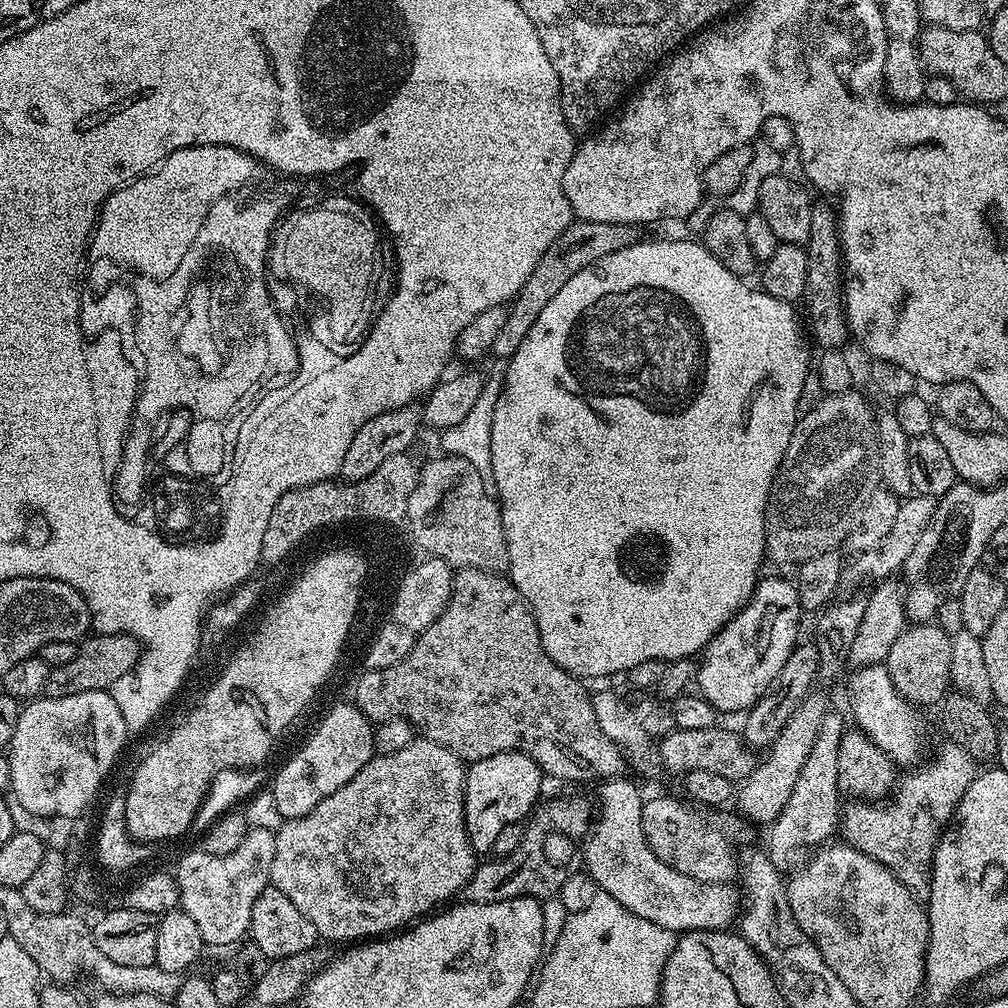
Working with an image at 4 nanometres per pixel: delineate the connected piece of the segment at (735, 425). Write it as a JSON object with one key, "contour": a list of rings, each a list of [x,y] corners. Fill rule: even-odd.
{"contour":[[[695,239],[688,240],[648,240],[626,246],[626,250],[614,250],[614,254],[606,254],[606,258],[597,260],[596,263],[578,270],[546,307],[542,314],[538,314],[538,322],[530,326],[530,334],[522,341],[522,346],[513,356],[507,357],[508,369],[504,372],[504,380],[500,384],[498,394],[498,406],[494,406],[494,418],[490,426],[490,462],[494,466],[494,482],[498,493],[498,503],[502,514],[502,526],[506,534],[506,546],[508,547],[508,570],[512,585],[522,594],[522,598],[532,607],[532,613],[536,619],[536,625],[542,638],[542,646],[550,654],[550,658],[556,661],[558,666],[567,668],[577,678],[584,676],[616,676],[627,674],[638,662],[647,660],[662,660],[671,662],[695,657],[703,653],[704,647],[710,643],[724,629],[724,624],[730,622],[736,613],[752,599],[752,591],[756,589],[761,579],[760,563],[765,563],[764,551],[764,511],[768,509],[768,495],[772,489],[772,483],[776,472],[780,469],[780,463],[784,457],[786,446],[790,446],[790,438],[796,429],[796,421],[801,415],[800,395],[802,394],[802,382],[810,374],[810,360],[808,364],[808,344],[806,332],[800,329],[800,320],[791,303],[787,300],[779,300],[770,294],[766,294],[759,287],[751,288],[748,282],[735,276],[714,254],[705,250],[703,243]]]}

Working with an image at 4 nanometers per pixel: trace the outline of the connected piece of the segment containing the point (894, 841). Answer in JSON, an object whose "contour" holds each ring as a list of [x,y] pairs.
{"contour":[[[950,743],[943,747],[929,764],[921,763],[915,770],[905,771],[908,773],[899,777],[887,798],[879,802],[845,803],[840,817],[843,843],[882,862],[920,898],[927,897],[932,882],[932,859],[940,834],[948,827],[962,794],[978,774],[978,762],[966,750]]]}

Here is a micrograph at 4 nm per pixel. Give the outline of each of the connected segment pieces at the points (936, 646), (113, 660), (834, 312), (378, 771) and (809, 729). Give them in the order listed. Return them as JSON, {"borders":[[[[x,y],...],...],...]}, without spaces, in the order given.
{"borders":[[[[916,622],[905,627],[904,633],[890,646],[890,654],[886,667],[890,674],[890,682],[894,682],[894,690],[909,704],[925,706],[939,705],[949,691],[950,678],[950,646],[952,636],[945,632],[936,622]]],[[[123,632],[92,634],[79,641],[76,657],[63,666],[51,669],[46,678],[44,696],[66,698],[70,694],[86,694],[86,690],[106,692],[112,689],[114,682],[122,678],[122,674],[132,671],[142,655],[142,645],[132,636]]],[[[813,203],[810,218],[810,238],[807,242],[808,269],[806,270],[806,290],[802,305],[808,311],[808,320],[812,323],[810,336],[817,340],[824,350],[836,350],[840,343],[849,339],[848,318],[844,315],[844,293],[842,291],[842,257],[840,254],[840,229],[838,216],[828,204]]],[[[417,738],[410,742],[410,746],[398,750],[398,754],[376,754],[346,786],[334,790],[330,798],[322,798],[310,814],[302,818],[284,820],[281,828],[275,829],[276,841],[274,842],[274,866],[270,866],[272,875],[271,887],[282,890],[310,922],[314,922],[314,930],[321,941],[331,942],[333,945],[351,945],[353,942],[364,942],[369,938],[380,938],[385,934],[395,933],[421,918],[427,917],[433,910],[447,905],[453,898],[465,891],[470,878],[476,873],[478,854],[472,849],[470,838],[466,834],[466,822],[464,821],[464,774],[466,771],[465,761],[456,756],[446,746],[438,746],[438,742],[430,742],[423,738]]],[[[819,690],[809,692],[806,699],[797,704],[790,718],[782,726],[778,738],[771,748],[767,749],[765,756],[768,757],[765,760],[763,757],[757,763],[755,770],[742,781],[735,793],[734,804],[740,807],[739,815],[745,821],[753,820],[756,824],[768,826],[778,818],[778,814],[782,814],[782,808],[786,806],[786,802],[790,802],[794,784],[802,774],[802,766],[806,766],[810,748],[818,738],[822,720],[828,716],[829,711],[828,700]]]]}

